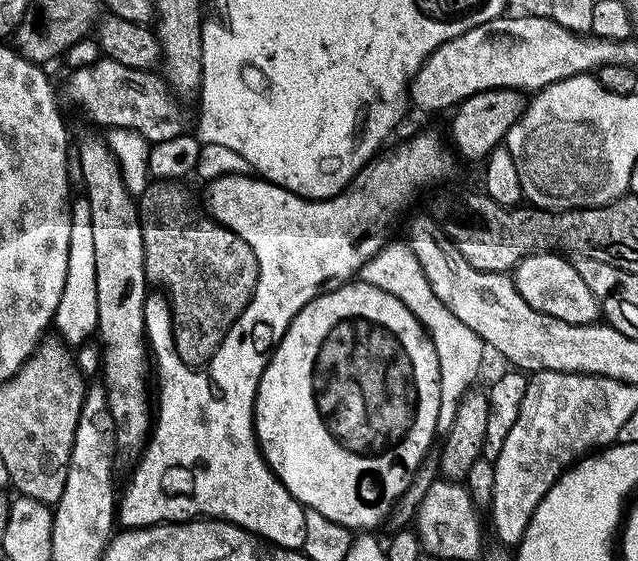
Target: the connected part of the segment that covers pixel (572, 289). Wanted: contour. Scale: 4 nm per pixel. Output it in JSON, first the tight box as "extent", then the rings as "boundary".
{"extent":[512,251,600,325],"boundary":[[[558,251],[533,253],[524,258],[512,271],[514,286],[524,301],[536,311],[544,315],[552,315],[552,319],[564,319],[564,323],[589,325],[600,317],[598,300],[592,291],[588,291],[584,279],[576,271],[573,260]]]}

